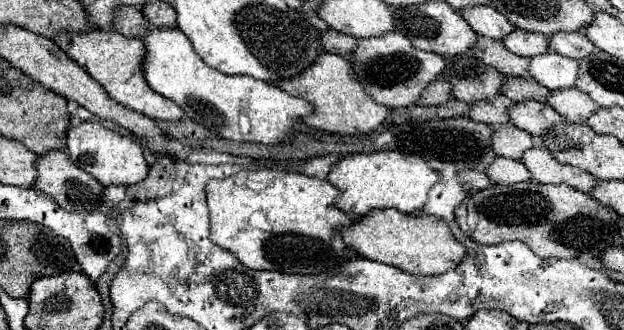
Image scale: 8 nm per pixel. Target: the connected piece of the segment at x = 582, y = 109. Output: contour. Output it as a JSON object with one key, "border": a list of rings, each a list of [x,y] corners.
{"border":[[[577,88],[555,90],[545,100],[545,104],[553,106],[559,114],[567,116],[567,122],[575,122],[575,124],[585,124],[587,118],[599,108],[599,104],[591,100],[591,96],[587,96],[585,92],[579,92]]]}

